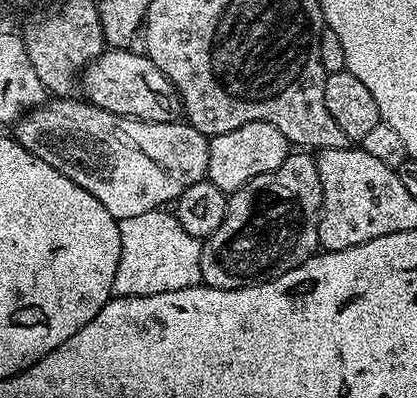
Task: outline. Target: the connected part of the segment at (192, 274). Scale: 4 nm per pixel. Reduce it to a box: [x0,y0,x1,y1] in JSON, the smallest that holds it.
[111,209,203,297]

